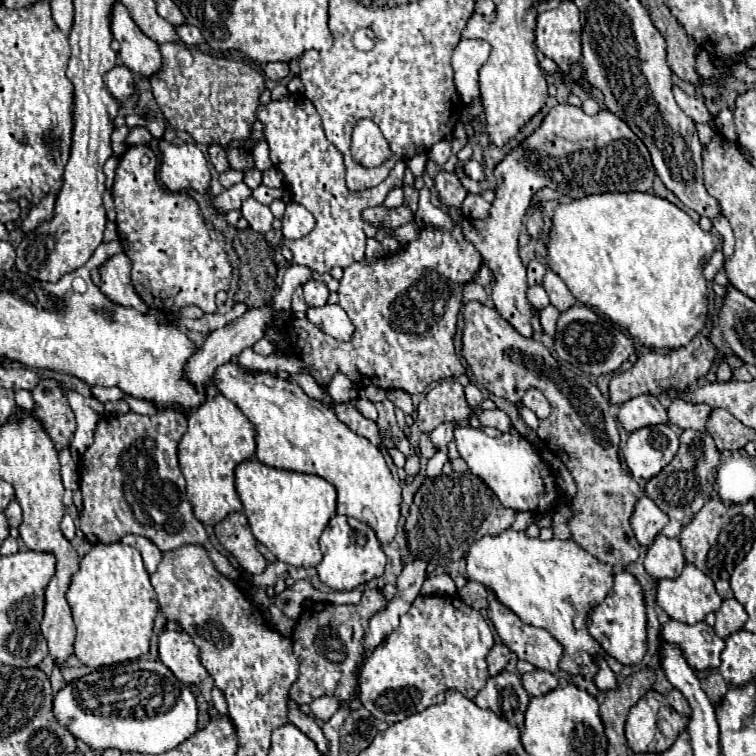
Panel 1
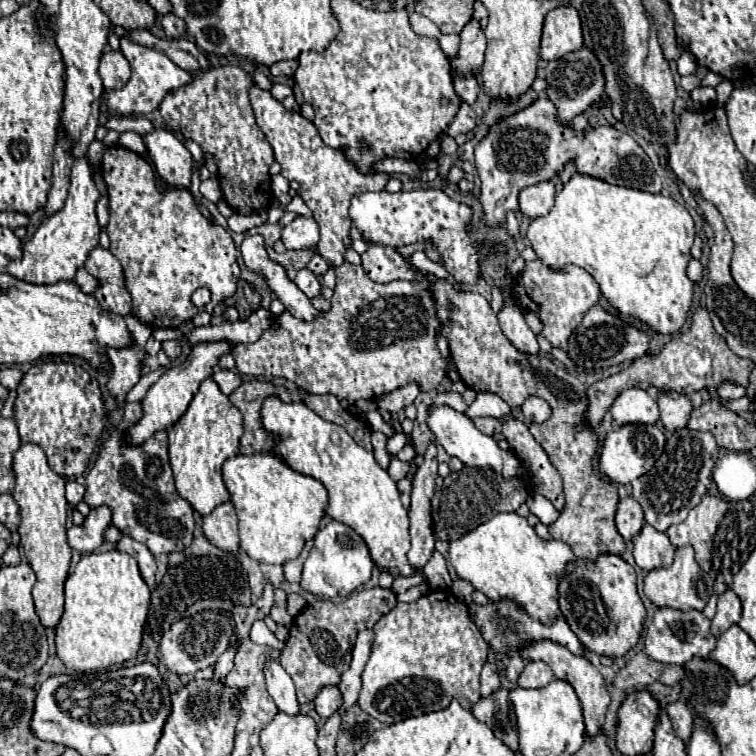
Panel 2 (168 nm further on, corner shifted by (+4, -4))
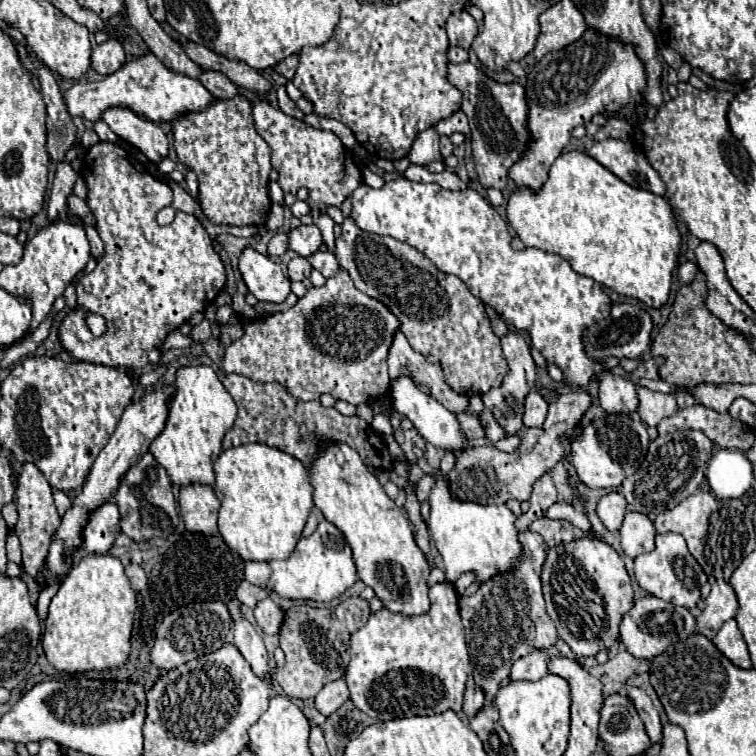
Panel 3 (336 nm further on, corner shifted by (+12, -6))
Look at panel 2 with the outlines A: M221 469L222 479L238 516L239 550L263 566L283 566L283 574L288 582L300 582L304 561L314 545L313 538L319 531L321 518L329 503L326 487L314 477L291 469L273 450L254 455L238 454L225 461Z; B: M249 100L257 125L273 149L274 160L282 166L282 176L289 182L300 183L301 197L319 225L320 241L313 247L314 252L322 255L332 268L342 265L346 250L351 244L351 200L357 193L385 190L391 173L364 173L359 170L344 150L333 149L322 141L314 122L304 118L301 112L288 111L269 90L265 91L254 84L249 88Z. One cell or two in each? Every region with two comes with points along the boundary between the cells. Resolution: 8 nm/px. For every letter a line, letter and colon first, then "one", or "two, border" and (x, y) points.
A: two, border (312, 539), (310, 538), (303, 545), (294, 558), (287, 560), (283, 565)
B: one

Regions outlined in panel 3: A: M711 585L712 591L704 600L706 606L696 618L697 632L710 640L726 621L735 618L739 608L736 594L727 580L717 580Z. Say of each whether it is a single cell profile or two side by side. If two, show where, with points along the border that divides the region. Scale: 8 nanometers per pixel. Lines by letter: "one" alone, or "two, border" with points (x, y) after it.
A: one

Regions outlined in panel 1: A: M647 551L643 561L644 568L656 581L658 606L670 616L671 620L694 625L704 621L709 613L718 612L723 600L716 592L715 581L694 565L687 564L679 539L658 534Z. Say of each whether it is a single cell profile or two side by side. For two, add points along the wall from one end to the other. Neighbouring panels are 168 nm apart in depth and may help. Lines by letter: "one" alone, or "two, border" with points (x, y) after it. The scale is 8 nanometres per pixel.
A: two, border (686, 563), (677, 577), (661, 578), (656, 581)

